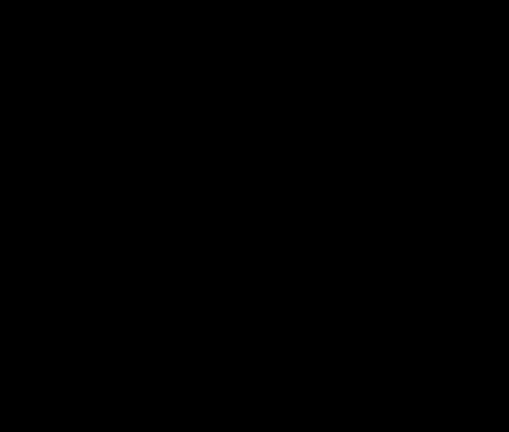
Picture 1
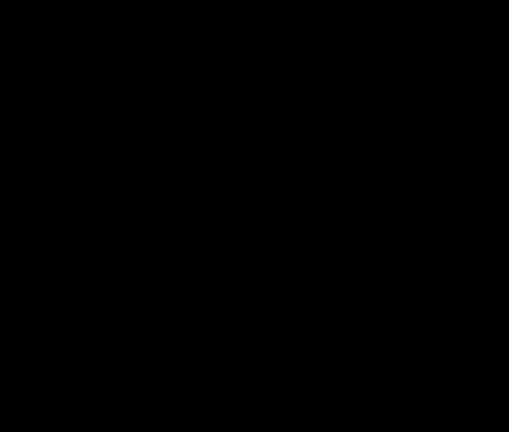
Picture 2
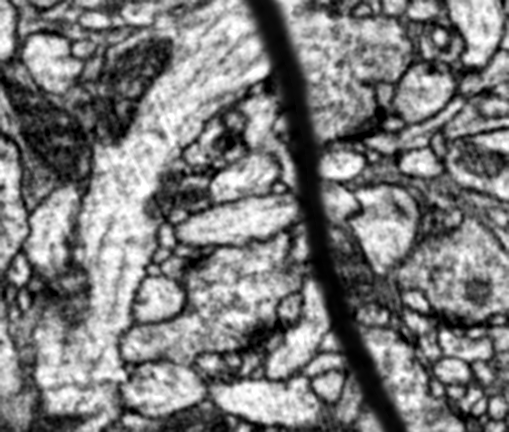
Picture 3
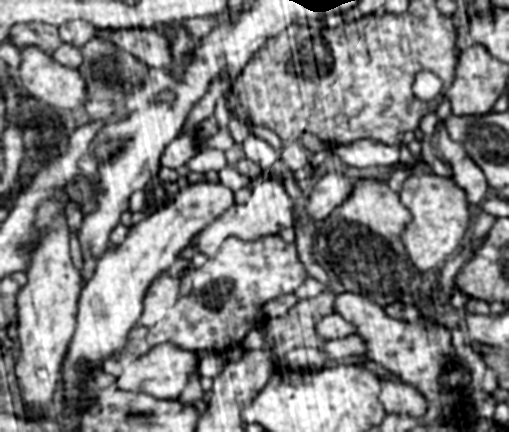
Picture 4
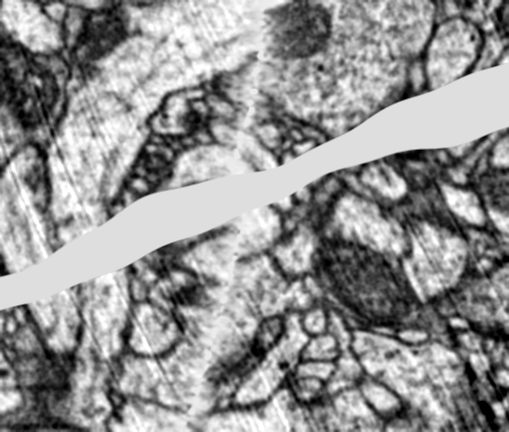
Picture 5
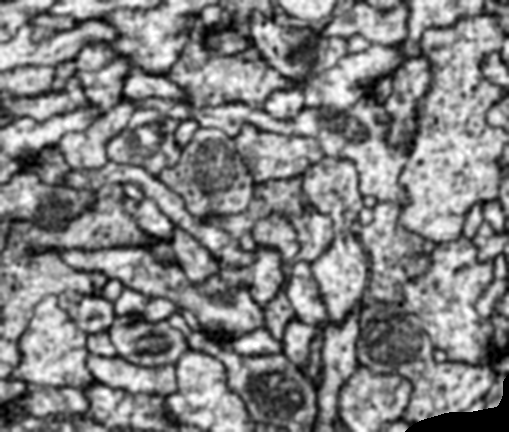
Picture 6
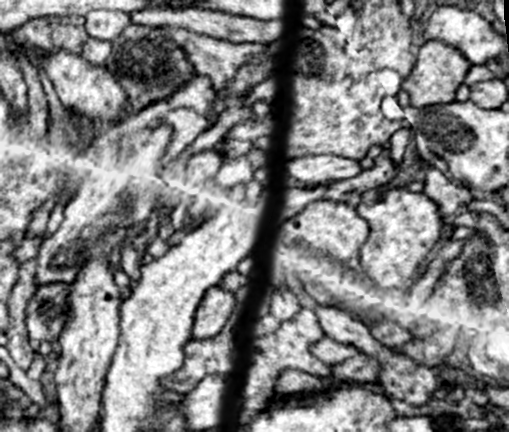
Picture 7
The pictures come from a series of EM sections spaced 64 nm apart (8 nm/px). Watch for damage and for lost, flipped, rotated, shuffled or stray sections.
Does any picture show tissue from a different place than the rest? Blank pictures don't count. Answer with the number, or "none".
6

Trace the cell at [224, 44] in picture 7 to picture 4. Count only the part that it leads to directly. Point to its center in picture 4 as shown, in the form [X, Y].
[149, 46]

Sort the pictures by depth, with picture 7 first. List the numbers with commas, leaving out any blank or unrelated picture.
7, 4, 5, 3

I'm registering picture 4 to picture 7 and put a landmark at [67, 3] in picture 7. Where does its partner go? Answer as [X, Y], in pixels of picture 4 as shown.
[41, 11]

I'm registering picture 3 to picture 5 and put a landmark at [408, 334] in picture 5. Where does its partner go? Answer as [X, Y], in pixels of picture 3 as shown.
[368, 316]

